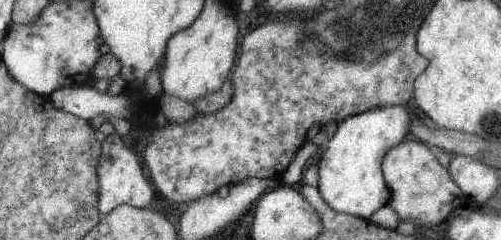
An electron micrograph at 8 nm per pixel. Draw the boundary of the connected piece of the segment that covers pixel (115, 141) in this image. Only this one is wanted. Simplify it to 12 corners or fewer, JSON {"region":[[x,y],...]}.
{"region":[[116,133],[101,142],[97,209],[148,208],[153,188]]}

